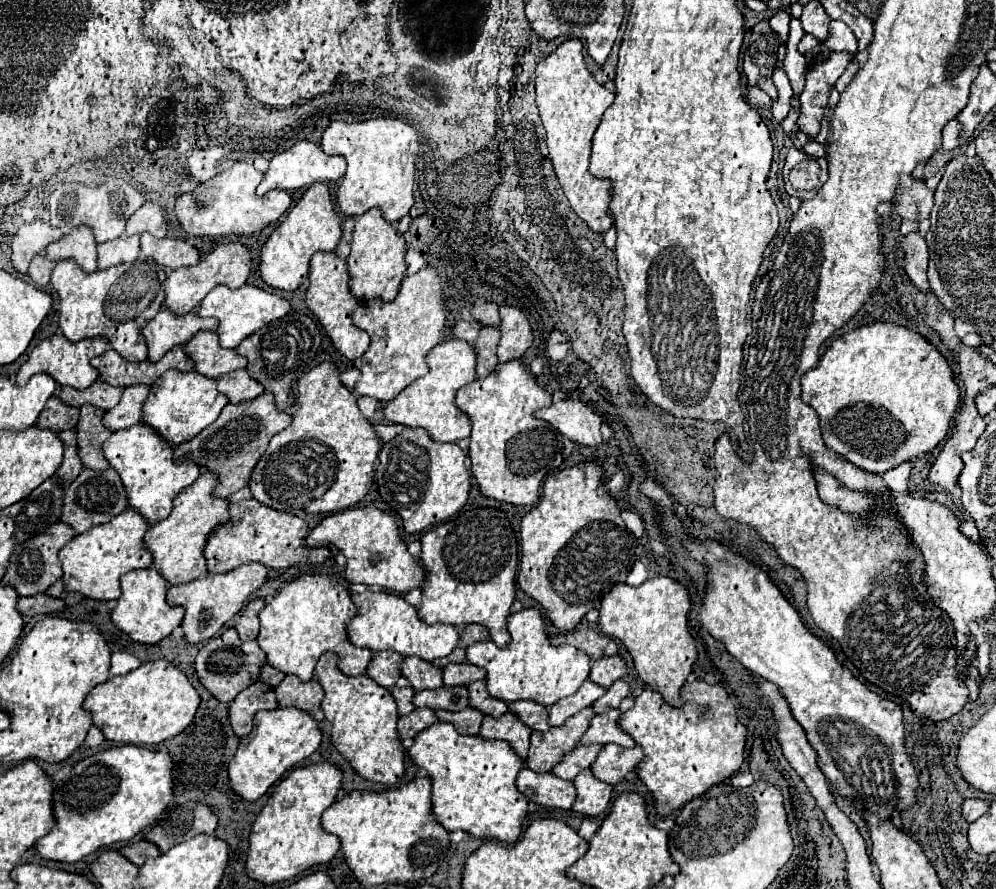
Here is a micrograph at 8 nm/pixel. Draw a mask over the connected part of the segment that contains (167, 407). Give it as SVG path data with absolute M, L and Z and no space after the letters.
M168 370L152 384L152 390L144 400L142 422L154 428L172 446L180 446L198 436L206 426L210 426L226 404L228 398L216 392L216 380L200 376L198 372L182 374L176 370Z

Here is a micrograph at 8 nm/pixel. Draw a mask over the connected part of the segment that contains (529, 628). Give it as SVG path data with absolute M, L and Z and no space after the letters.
M526 608L526 610L520 610L516 614L510 614L508 622L506 622L506 628L512 636L508 648L498 648L490 640L476 642L476 644L466 648L468 664L474 664L474 666L486 670L486 688L488 688L488 694L492 698L498 698L498 700L504 700L504 702L532 700L532 702L538 702L542 706L552 706L560 698L566 698L566 696L574 694L580 688L580 684L588 678L590 658L584 652L580 652L572 646L552 646L546 632L544 632L544 620L540 616L540 610Z

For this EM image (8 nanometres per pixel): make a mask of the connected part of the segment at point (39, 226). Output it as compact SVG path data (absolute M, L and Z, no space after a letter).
M36 220L32 224L24 224L12 238L12 256L10 256L12 266L20 274L26 274L30 260L42 254L44 248L50 242L56 242L60 236L62 236L60 230L52 228L48 222Z

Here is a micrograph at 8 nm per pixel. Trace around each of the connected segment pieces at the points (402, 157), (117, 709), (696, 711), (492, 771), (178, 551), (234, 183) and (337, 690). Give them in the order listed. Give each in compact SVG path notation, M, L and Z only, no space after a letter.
M392 118L364 122L332 122L322 136L320 148L330 156L346 158L346 174L336 190L336 206L344 216L360 216L370 208L380 208L388 222L398 222L414 206L414 162L420 152L416 130Z
M156 660L140 664L136 670L114 676L98 684L84 700L84 710L92 714L92 724L102 730L106 740L154 746L180 734L194 718L200 704L198 692L190 680L170 662Z
M696 680L682 686L680 698L684 704L672 708L658 692L646 688L618 720L620 728L644 750L644 760L636 766L636 774L654 796L660 816L672 814L710 786L724 782L744 762L746 728L738 722L728 692L722 686Z
M436 722L414 738L408 750L410 760L432 780L432 814L448 832L464 830L474 838L494 838L500 842L516 842L522 832L522 820L526 816L528 800L520 796L516 788L516 776L524 768L524 762L502 740L484 740L480 736L462 736L448 722Z
M204 472L192 486L184 488L184 492L180 492L176 496L176 500L172 500L170 516L162 522L152 524L148 528L148 532L144 534L144 546L154 558L152 566L164 576L168 586L186 584L196 578L204 578L208 574L206 560L202 554L206 538L208 538L210 530L214 530L220 522L230 520L228 500L212 496L216 480L218 478L212 472Z
M234 162L228 170L220 172L218 176L214 176L212 180L200 184L200 186L196 186L192 194L180 196L176 202L178 214L174 214L174 218L178 220L180 228L188 236L218 238L218 236L230 236L230 234L258 232L258 230L266 228L268 224L276 222L292 204L290 194L282 192L282 190L272 190L266 196L256 196L256 186L260 184L262 176L264 174L258 172L252 164Z
M332 652L320 656L314 678L324 688L322 712L332 724L330 738L336 750L364 780L396 784L404 774L404 748L396 734L398 712L392 694L368 676L344 676L336 668L336 654Z

